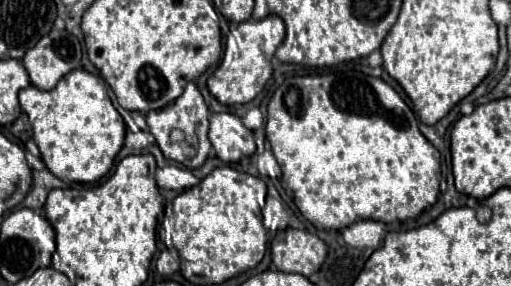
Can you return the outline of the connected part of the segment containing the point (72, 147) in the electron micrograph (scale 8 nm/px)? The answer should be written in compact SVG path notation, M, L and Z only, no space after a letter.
M68 72L54 90L38 90L28 86L20 92L20 106L28 114L34 142L40 148L46 168L64 182L90 184L104 178L116 154L124 144L126 124L118 110L112 106L108 88L102 78L86 72Z

